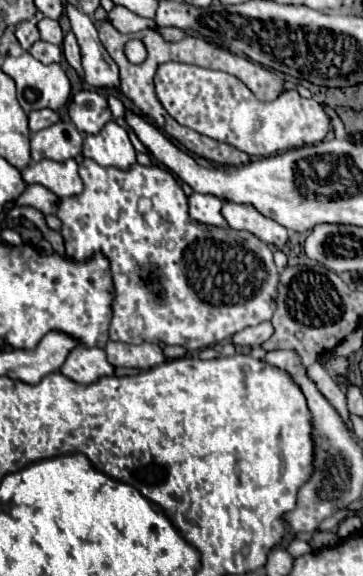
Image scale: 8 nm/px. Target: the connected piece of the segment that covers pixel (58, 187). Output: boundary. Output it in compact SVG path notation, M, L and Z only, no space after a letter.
M40 160L26 166L26 172L22 170L22 178L26 180L26 184L46 186L58 198L82 192L82 180L78 176L76 160L66 160L66 162Z

